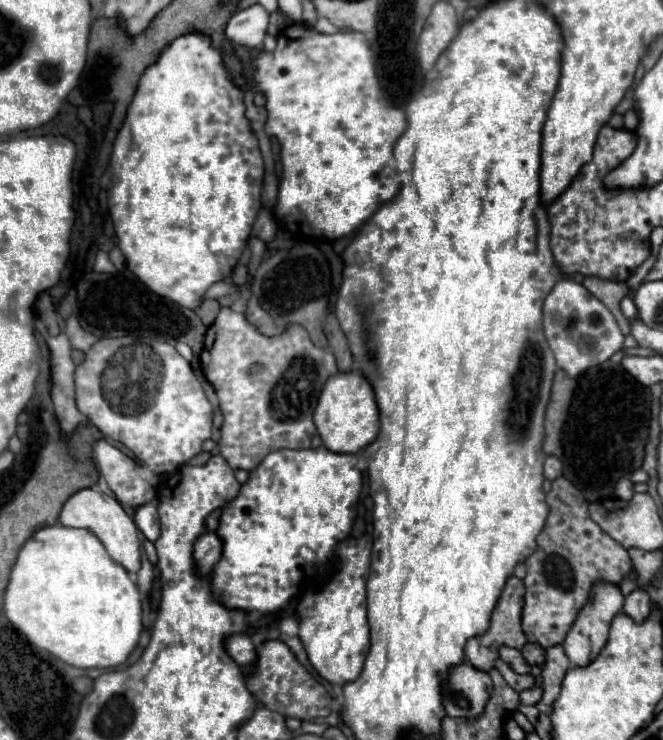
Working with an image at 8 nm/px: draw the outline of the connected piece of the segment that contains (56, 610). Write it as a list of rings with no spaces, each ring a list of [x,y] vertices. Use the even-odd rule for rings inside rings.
[[[52,525],[52,527],[42,527],[42,529],[38,529],[38,531],[24,543],[24,547],[20,549],[18,559],[16,559],[16,565],[14,565],[12,573],[10,573],[10,581],[8,581],[8,587],[6,587],[6,593],[4,593],[4,615],[6,615],[6,619],[8,619],[18,631],[22,631],[24,637],[26,637],[32,645],[36,645],[36,647],[52,653],[54,657],[58,657],[60,661],[64,661],[64,663],[68,663],[68,665],[72,665],[72,667],[78,667],[78,669],[112,669],[112,667],[118,667],[118,665],[126,663],[126,659],[130,657],[130,653],[136,649],[136,645],[138,645],[140,635],[143,631],[143,598],[141,597],[140,591],[146,590],[141,588],[145,587],[151,591],[153,579],[156,577],[156,569],[150,563],[143,548],[145,537],[140,534],[139,539],[142,553],[141,568],[138,573],[131,574],[128,573],[122,565],[118,565],[118,563],[106,553],[106,549],[104,549],[104,545],[98,541],[98,537],[92,535],[92,533],[86,531],[86,529],[72,529],[72,527],[62,527],[62,525]]]

